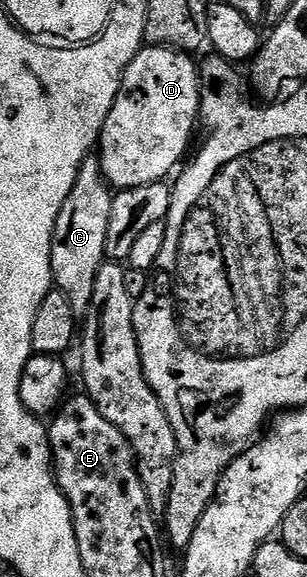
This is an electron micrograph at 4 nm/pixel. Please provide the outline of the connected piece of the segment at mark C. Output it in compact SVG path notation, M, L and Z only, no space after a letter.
M97 156L87 157L64 207L60 207L52 242L53 284L57 292L72 303L76 315L85 315L88 311L92 303L92 287L96 287L96 275L106 261L106 232L113 202L114 193L102 173L102 162Z

